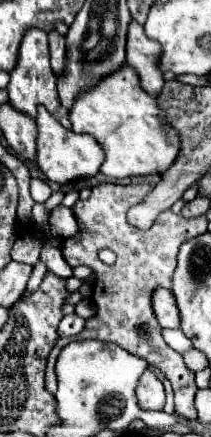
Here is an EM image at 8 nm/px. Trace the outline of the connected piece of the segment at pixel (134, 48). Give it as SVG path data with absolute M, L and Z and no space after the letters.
M132 20L128 26L128 42L126 42L126 62L138 70L142 78L142 88L150 96L158 96L164 84L162 72L158 70L158 54L160 46L154 40L148 40L144 28Z

